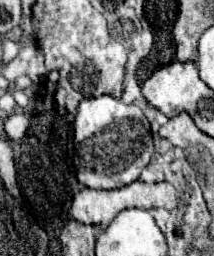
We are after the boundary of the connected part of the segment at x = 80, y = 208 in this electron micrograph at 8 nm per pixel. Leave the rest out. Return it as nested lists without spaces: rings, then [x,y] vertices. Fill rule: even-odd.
[[[134,181],[122,189],[82,189],[72,198],[69,217],[76,219],[84,225],[108,225],[120,211],[130,209],[130,207],[140,207],[140,209],[152,209],[152,207],[162,207],[162,209],[176,209],[178,205],[178,191],[168,183],[144,183],[144,181]]]

